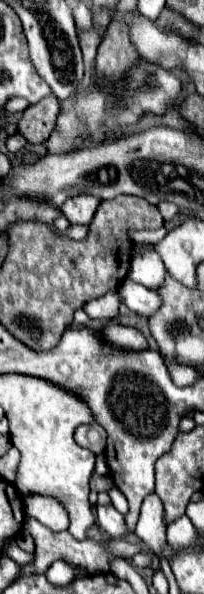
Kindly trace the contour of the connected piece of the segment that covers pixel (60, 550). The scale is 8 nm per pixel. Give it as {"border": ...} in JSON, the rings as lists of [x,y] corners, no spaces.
{"border":[[[28,518],[26,524],[24,524],[30,534],[34,536],[34,542],[36,542],[36,556],[30,564],[26,566],[20,566],[20,574],[16,576],[22,578],[22,576],[36,576],[36,574],[44,574],[50,564],[56,560],[66,562],[66,564],[74,564],[74,566],[82,566],[82,568],[88,568],[90,574],[96,574],[96,572],[106,572],[110,570],[110,556],[122,556],[122,558],[132,558],[134,554],[142,552],[142,544],[140,542],[124,542],[124,540],[116,540],[116,542],[110,542],[110,544],[104,544],[104,546],[98,546],[96,542],[92,540],[84,540],[84,542],[78,542],[74,538],[68,536],[68,532],[58,532],[54,534],[51,530],[44,526],[40,526],[38,520],[34,518]]]}

